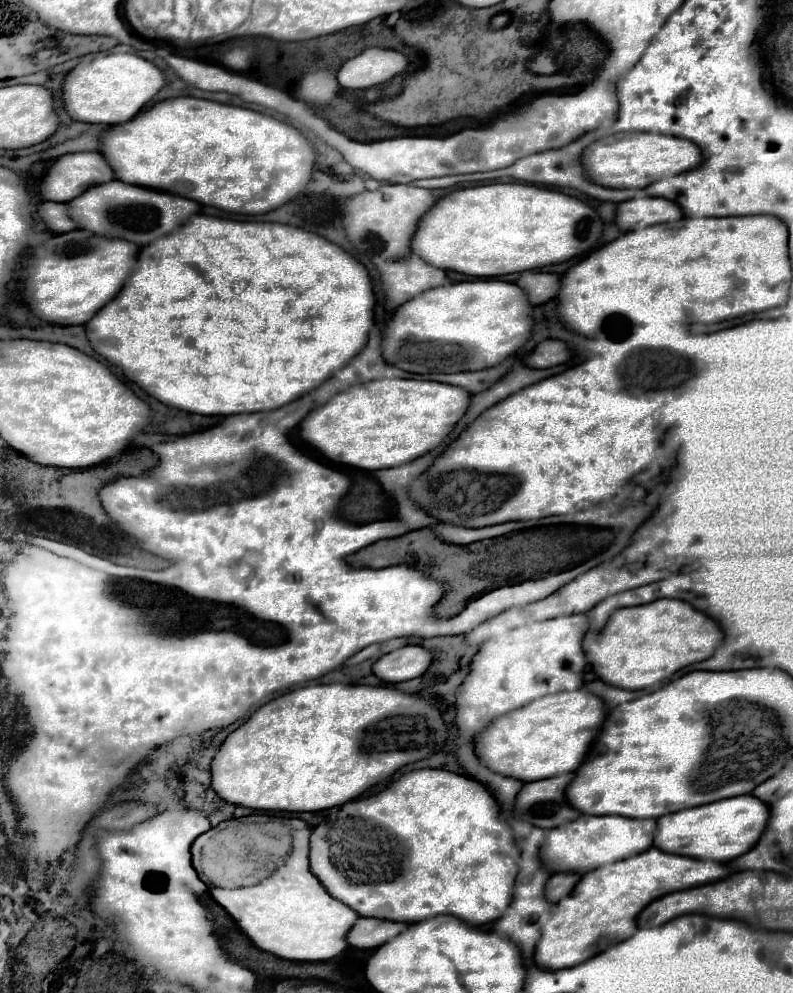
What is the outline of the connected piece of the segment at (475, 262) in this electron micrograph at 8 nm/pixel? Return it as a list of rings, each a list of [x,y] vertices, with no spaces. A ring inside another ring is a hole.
[[[489,183],[467,189],[451,191],[441,197],[425,217],[417,223],[411,237],[411,251],[419,255],[425,263],[451,269],[457,273],[519,273],[527,269],[545,267],[551,263],[567,261],[579,253],[589,251],[597,245],[603,233],[603,223],[593,207],[581,199],[569,197],[565,193],[527,185],[527,183]]]

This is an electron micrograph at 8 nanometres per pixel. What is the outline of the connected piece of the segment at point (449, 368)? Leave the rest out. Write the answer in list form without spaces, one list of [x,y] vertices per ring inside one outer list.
[[[465,281],[445,287],[435,287],[419,293],[403,303],[383,331],[381,353],[389,365],[395,365],[409,373],[457,373],[479,371],[493,367],[513,355],[529,339],[531,305],[525,293],[515,283],[505,281]]]

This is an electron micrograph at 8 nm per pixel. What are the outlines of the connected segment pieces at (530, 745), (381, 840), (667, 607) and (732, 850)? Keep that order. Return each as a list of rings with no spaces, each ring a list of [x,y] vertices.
[[[577,689],[545,695],[521,709],[495,717],[493,723],[475,737],[475,753],[485,767],[523,783],[571,773],[581,765],[605,715],[607,709],[603,701],[589,691]]]
[[[413,769],[413,771],[403,773],[397,781],[389,783],[385,789],[381,789],[369,797],[349,801],[349,805],[335,809],[317,827],[313,827],[311,851],[309,851],[309,869],[317,879],[321,879],[321,885],[325,887],[325,891],[331,897],[349,905],[361,917],[377,917],[377,919],[389,919],[389,921],[417,923],[417,921],[423,921],[423,919],[435,917],[435,915],[453,915],[453,917],[461,917],[461,921],[469,921],[469,925],[481,927],[481,925],[489,925],[495,919],[499,919],[501,913],[505,913],[505,909],[509,907],[509,901],[513,895],[513,877],[517,875],[517,859],[519,859],[519,851],[513,843],[511,829],[499,819],[495,799],[489,795],[489,791],[481,783],[477,783],[469,777],[445,771],[445,769]]]
[[[657,599],[639,607],[615,609],[585,657],[603,683],[637,691],[671,677],[681,667],[709,659],[721,639],[719,625],[705,613],[679,599]]]
[[[753,795],[731,797],[725,801],[715,801],[709,805],[699,805],[659,817],[657,829],[653,833],[653,847],[663,849],[663,853],[727,863],[747,853],[757,843],[767,825],[767,819],[769,809],[757,797]]]

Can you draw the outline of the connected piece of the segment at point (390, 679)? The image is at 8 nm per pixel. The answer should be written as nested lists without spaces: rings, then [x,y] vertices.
[[[409,645],[383,655],[373,663],[373,673],[385,683],[401,683],[415,679],[427,671],[431,653],[419,645]]]

